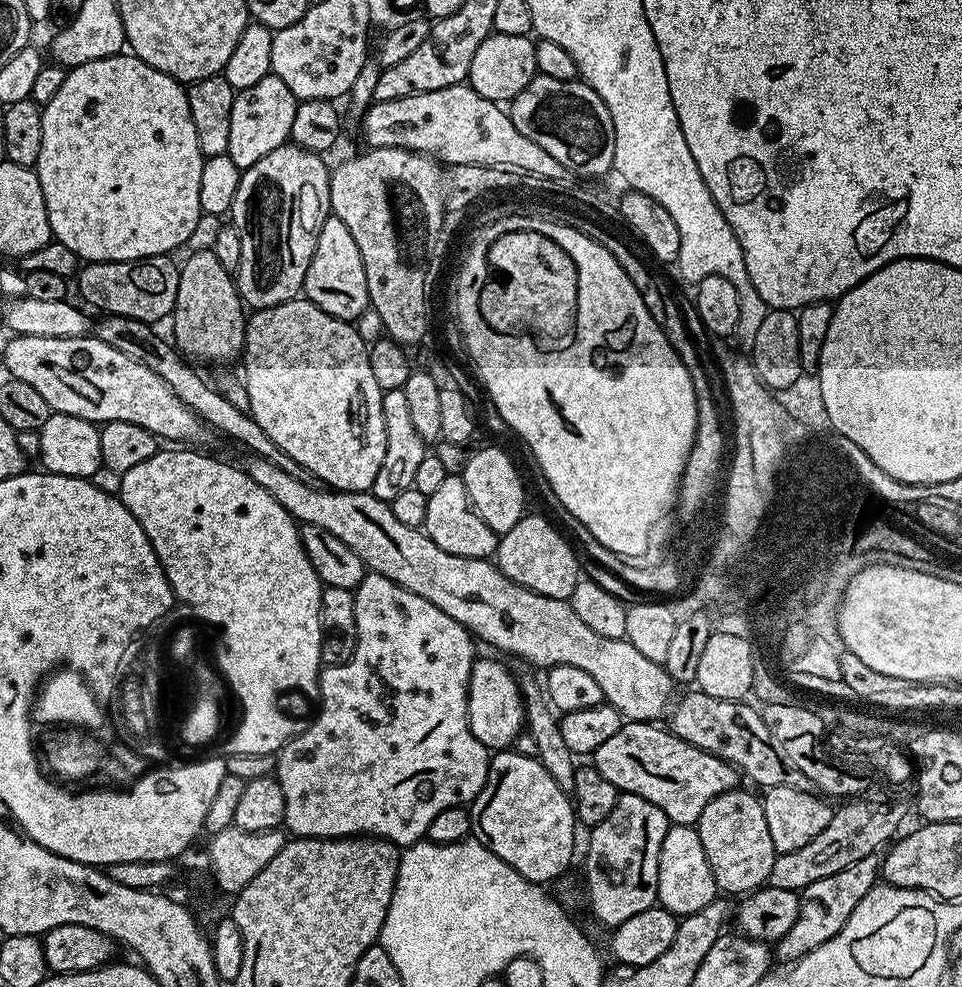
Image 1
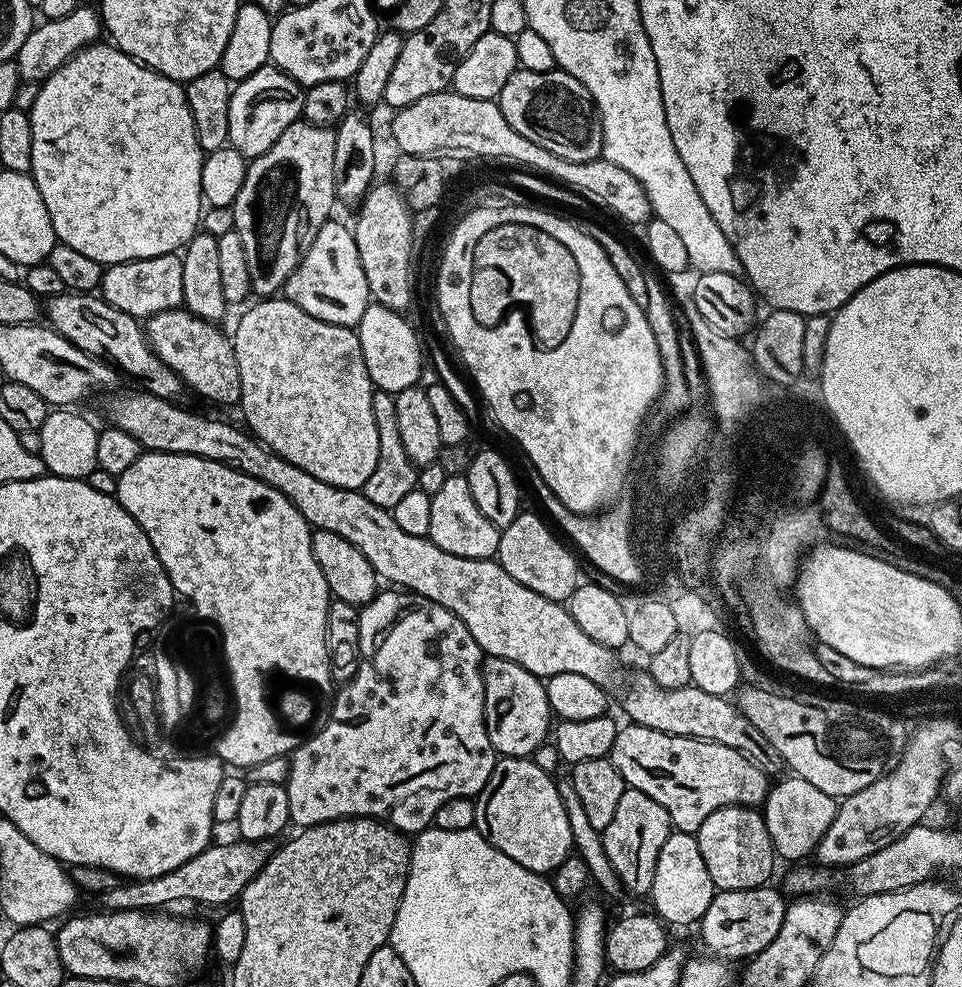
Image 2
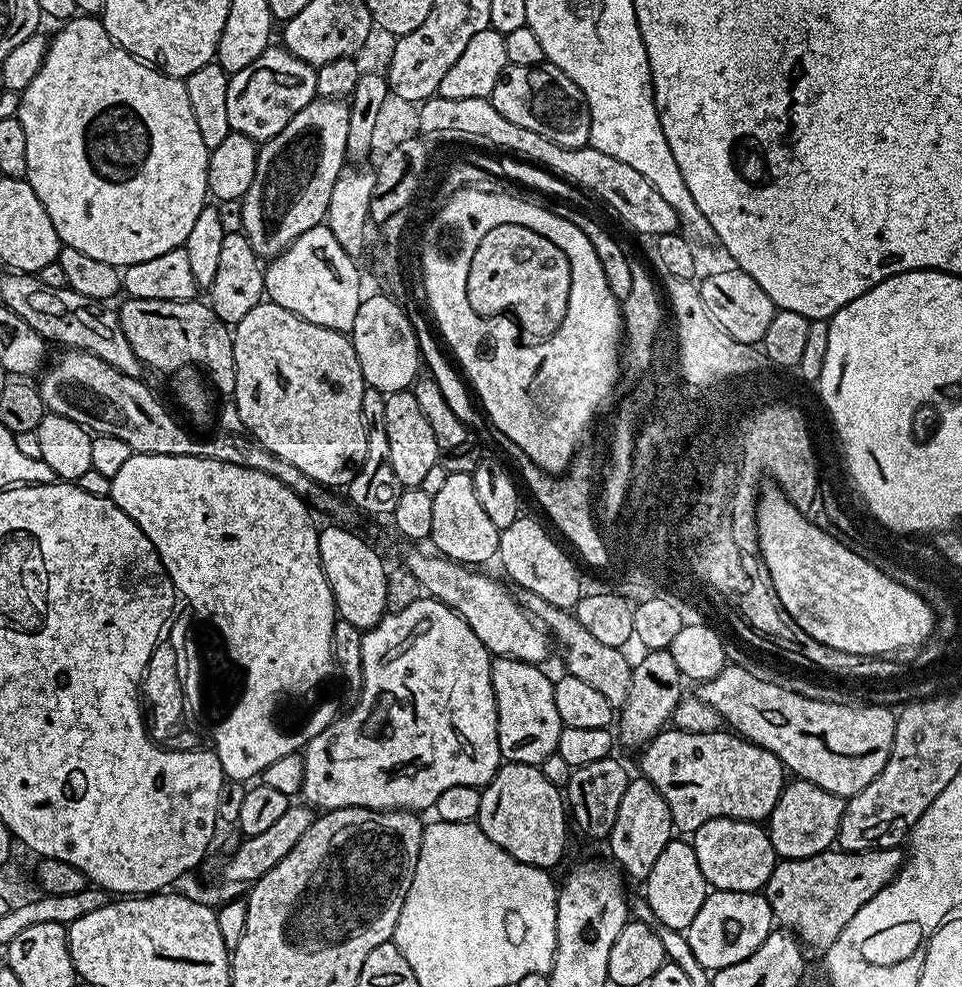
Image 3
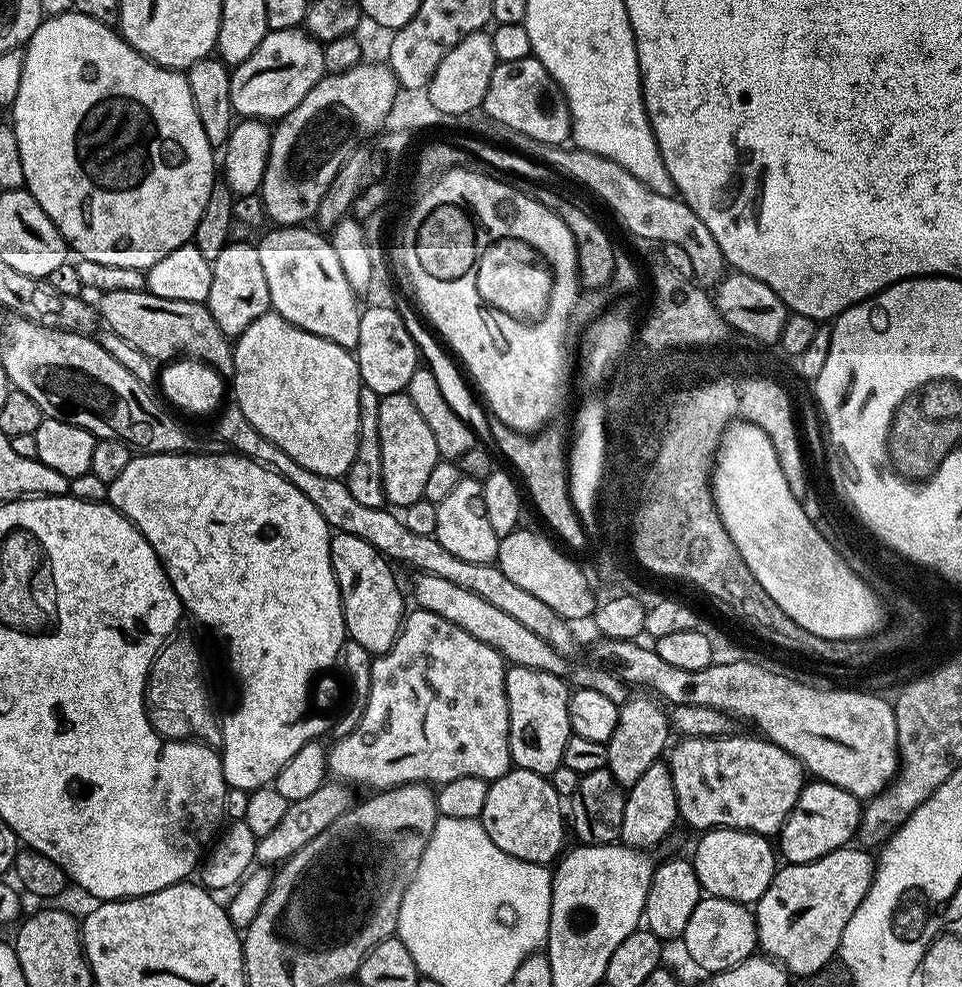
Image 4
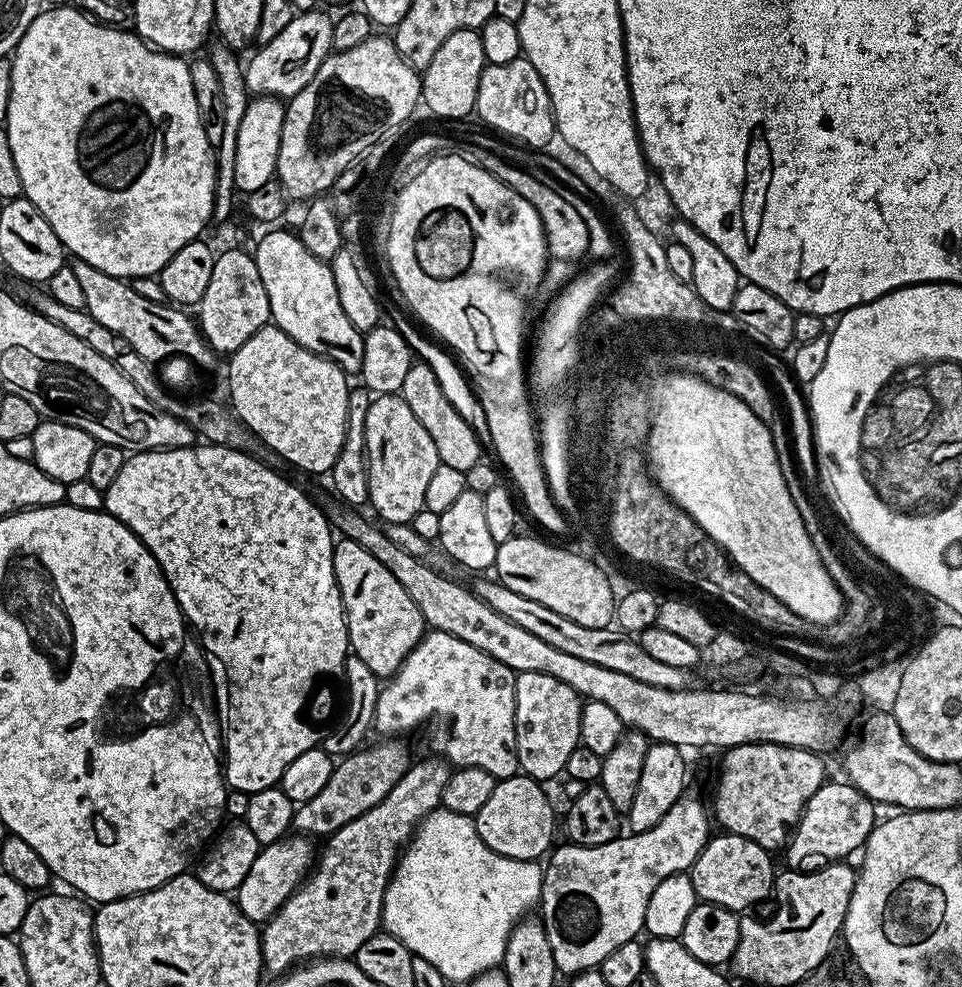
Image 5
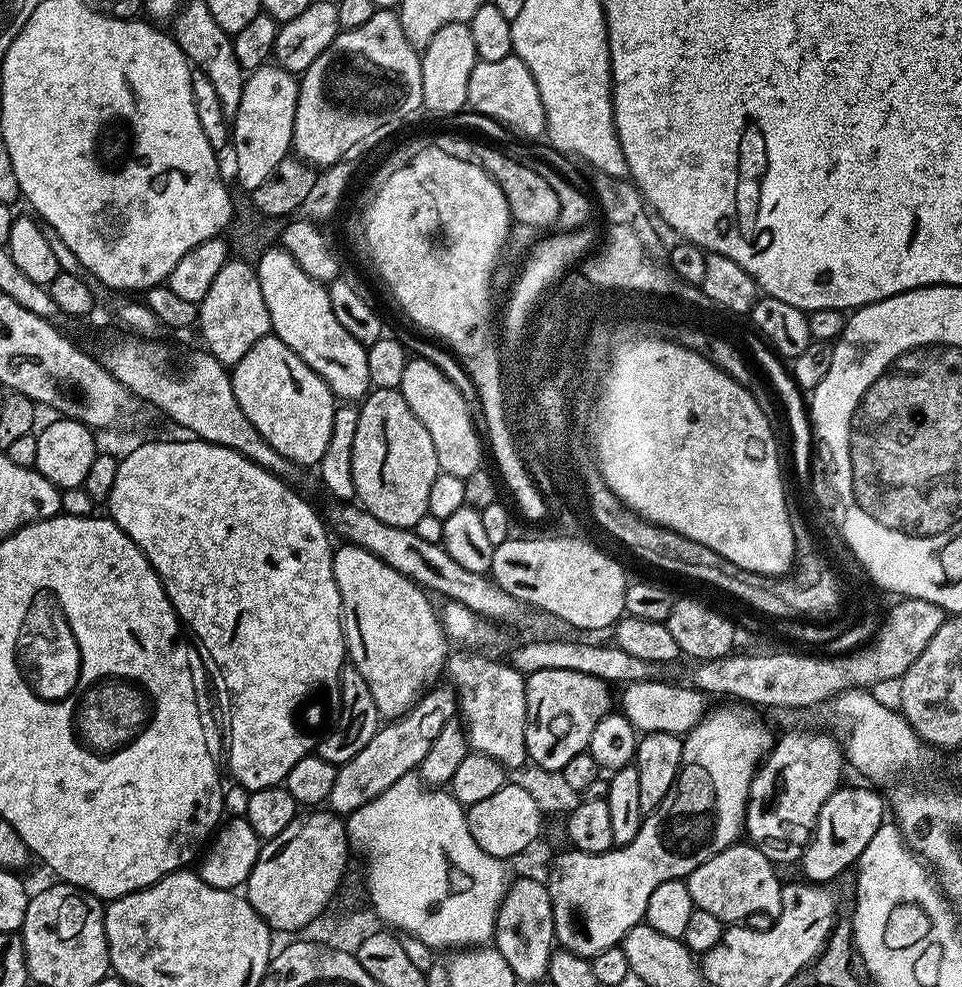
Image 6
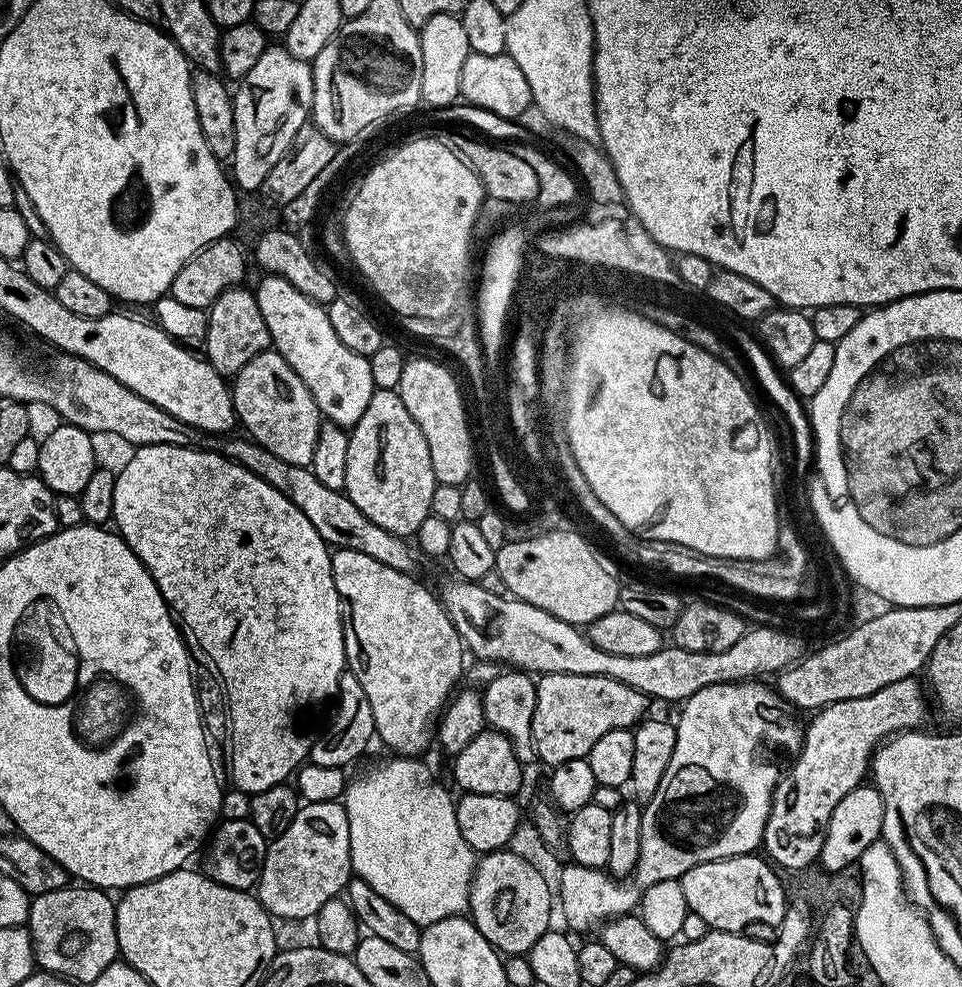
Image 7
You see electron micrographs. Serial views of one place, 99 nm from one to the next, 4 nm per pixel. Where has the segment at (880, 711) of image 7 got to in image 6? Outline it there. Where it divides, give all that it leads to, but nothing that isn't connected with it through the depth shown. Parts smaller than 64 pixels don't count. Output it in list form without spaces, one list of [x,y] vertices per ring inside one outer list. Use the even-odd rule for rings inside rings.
[[[827,731],[820,732],[788,732],[777,739],[772,745],[772,751],[764,757],[757,768],[752,785],[748,791],[748,809],[744,815],[744,827],[747,839],[753,848],[757,848],[773,865],[792,864],[804,855],[804,845],[812,838],[812,831],[816,829],[818,814],[836,789],[841,787],[840,775],[846,772],[846,761],[843,747],[838,743],[835,735]]]

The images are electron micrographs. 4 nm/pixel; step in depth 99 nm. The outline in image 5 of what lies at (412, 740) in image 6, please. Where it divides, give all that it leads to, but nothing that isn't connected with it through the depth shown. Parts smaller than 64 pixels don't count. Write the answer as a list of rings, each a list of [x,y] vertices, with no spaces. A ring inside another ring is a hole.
[[[398,738],[379,741],[370,748],[360,748],[343,757],[334,767],[325,788],[310,802],[299,805],[292,813],[292,828],[309,838],[327,838],[337,832],[346,822],[366,814],[403,778],[412,757],[407,746]]]

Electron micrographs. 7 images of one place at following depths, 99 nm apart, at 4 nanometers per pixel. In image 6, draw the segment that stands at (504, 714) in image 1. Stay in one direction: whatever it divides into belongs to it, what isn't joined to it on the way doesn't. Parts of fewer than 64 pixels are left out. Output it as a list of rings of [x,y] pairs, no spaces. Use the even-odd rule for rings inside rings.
[[[546,669],[530,673],[524,681],[526,686],[526,750],[529,761],[548,772],[563,773],[566,762],[574,758],[574,754],[585,751],[590,742],[590,734],[594,734],[594,726],[606,713],[613,711],[614,692],[605,681],[590,674],[576,673],[572,669]]]

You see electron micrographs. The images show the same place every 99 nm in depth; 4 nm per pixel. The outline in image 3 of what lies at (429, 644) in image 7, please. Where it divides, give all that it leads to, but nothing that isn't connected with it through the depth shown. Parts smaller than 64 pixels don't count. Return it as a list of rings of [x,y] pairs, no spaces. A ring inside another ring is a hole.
[[[348,528],[319,529],[318,554],[320,565],[328,579],[337,613],[345,625],[353,624],[362,630],[375,628],[389,611],[388,572],[384,560],[359,536]]]

